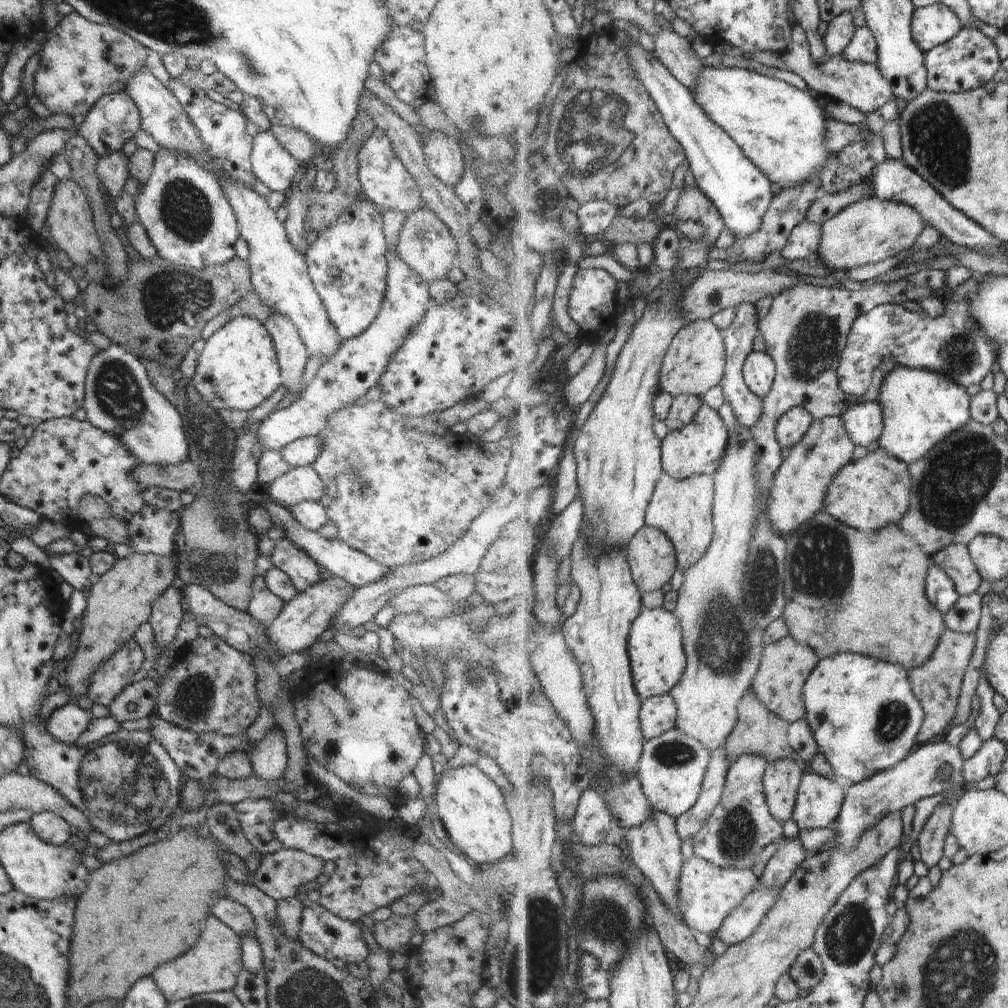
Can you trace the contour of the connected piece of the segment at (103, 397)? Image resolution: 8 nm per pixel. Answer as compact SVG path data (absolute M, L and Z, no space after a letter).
M112 344L103 351L98 351L89 364L85 376L85 397L83 407L86 408L87 421L124 441L128 452L147 465L177 465L189 460L188 440L184 434L184 420L181 408L177 403L169 401L161 392L158 392L149 379L145 364L138 356L128 352L120 345Z

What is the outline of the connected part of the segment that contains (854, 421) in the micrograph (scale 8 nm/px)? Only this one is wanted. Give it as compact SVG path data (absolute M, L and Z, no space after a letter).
M855 399L843 416L848 432L857 445L880 442L887 423L883 405L879 401Z

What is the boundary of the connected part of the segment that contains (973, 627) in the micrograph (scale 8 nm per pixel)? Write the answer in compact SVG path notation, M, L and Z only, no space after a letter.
M978 593L962 596L946 618L948 628L967 635L977 634L983 619L983 596Z

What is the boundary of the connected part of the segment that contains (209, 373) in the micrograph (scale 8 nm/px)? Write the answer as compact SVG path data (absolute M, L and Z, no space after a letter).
M246 316L230 319L206 340L195 374L191 378L191 384L200 394L201 399L218 413L228 409L248 412L266 398L270 398L283 382L275 344L270 333L257 318Z

